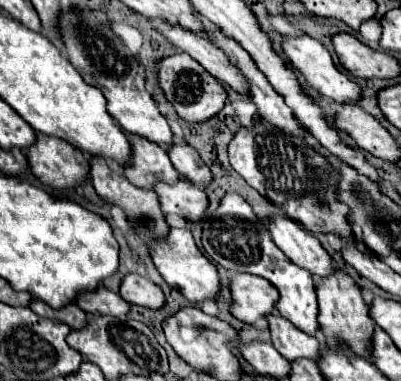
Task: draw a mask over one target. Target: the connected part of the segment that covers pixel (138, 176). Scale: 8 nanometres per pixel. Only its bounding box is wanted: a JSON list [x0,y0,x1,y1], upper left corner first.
[125,135,181,187]

